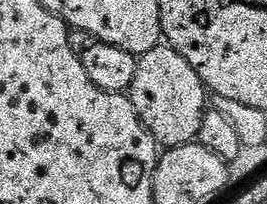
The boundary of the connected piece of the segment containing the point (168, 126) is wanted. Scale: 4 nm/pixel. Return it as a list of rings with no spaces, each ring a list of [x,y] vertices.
[[[162,43],[137,58],[135,83],[131,83],[127,96],[143,127],[151,131],[158,146],[174,149],[196,142],[203,115],[207,112],[207,90],[195,67],[191,67],[191,63],[187,63],[187,59],[183,59],[183,55],[176,53],[168,44]]]

